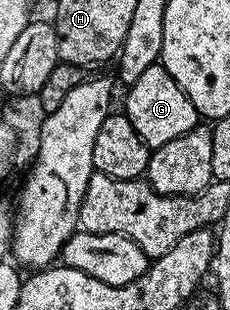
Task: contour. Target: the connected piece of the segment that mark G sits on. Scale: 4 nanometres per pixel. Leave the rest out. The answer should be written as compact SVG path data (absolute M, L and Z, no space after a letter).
M157 65L146 69L138 81L134 81L127 88L128 96L124 99L123 114L127 115L130 125L142 137L142 141L150 149L162 147L167 142L174 141L176 137L190 133L201 122L202 116L196 112L190 97L170 77L168 70L163 65Z

